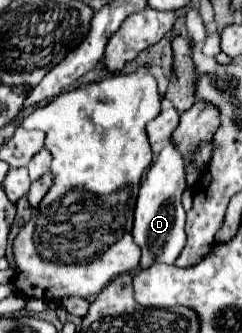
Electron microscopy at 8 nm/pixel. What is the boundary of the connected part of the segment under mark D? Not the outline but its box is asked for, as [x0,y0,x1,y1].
[134,143,186,269]

